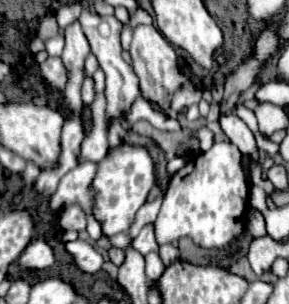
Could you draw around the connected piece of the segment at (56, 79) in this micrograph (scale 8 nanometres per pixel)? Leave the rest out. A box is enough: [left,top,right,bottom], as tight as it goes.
[40,57,66,87]

